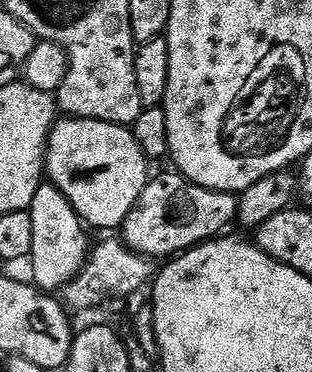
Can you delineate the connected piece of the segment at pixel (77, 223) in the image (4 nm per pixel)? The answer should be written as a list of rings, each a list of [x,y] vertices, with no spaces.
[[[42,184],[39,192],[35,192],[31,213],[35,224],[35,244],[31,255],[32,281],[38,290],[60,291],[76,278],[91,253],[91,242],[85,239],[86,227],[67,196],[63,196],[63,192],[59,192],[52,184]]]

